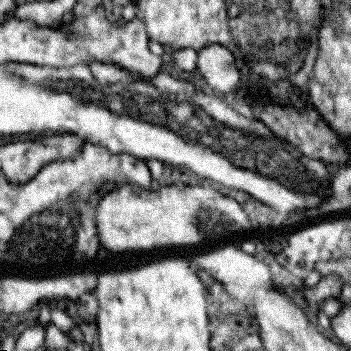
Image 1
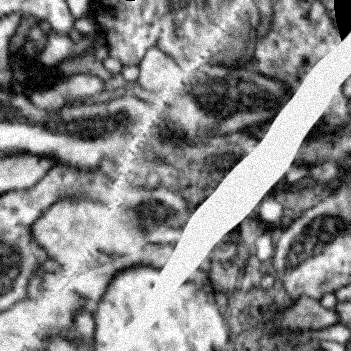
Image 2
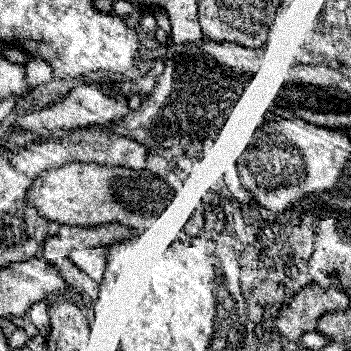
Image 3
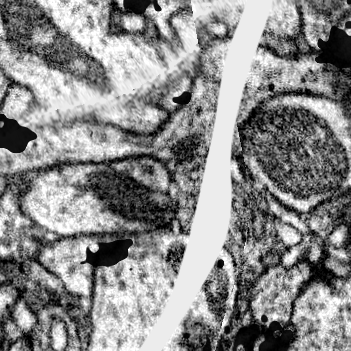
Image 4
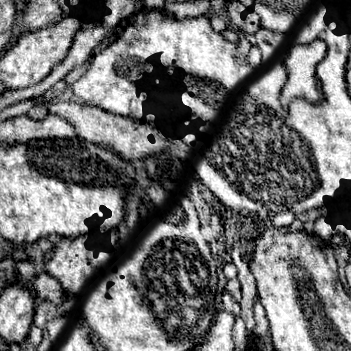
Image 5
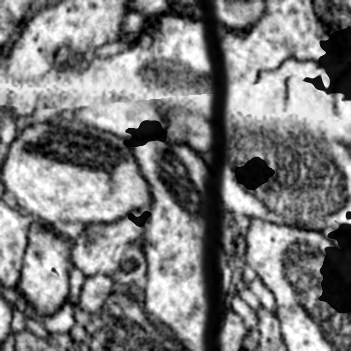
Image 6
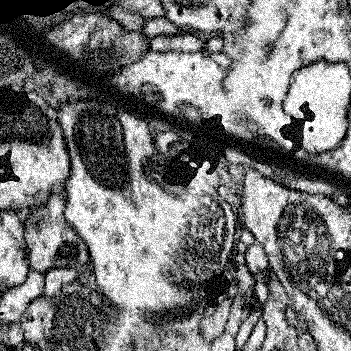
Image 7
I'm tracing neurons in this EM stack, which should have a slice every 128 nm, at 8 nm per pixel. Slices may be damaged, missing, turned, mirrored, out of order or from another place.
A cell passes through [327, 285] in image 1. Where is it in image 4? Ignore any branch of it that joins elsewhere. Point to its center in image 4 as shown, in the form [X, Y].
[273, 294]

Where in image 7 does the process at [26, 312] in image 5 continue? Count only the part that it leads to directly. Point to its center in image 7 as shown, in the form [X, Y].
[3, 261]

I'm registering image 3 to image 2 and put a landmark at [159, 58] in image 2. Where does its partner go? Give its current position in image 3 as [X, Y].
[186, 23]

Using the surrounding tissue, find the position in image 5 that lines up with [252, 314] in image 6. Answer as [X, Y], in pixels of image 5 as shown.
[239, 303]

